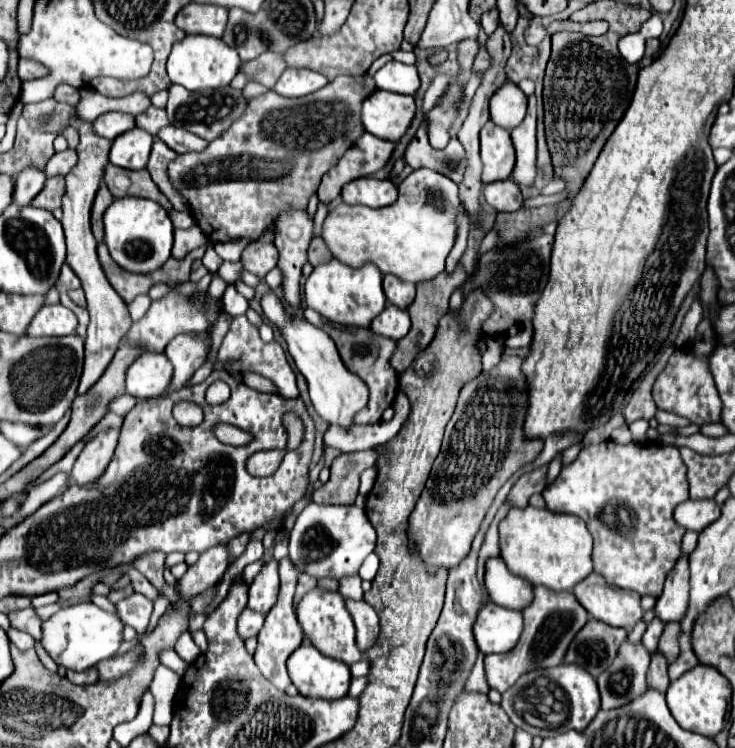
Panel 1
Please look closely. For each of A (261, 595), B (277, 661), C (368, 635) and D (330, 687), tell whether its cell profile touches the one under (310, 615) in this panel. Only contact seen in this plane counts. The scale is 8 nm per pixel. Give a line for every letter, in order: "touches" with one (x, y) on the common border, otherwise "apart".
A: apart
B: touches (299, 624)
C: touches (354, 626)
D: touches (327, 655)

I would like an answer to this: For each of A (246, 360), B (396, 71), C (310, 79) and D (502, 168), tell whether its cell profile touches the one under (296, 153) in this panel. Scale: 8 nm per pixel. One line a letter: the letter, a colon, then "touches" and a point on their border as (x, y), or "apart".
A: apart
B: touches (374, 82)
C: touches (299, 96)
D: apart

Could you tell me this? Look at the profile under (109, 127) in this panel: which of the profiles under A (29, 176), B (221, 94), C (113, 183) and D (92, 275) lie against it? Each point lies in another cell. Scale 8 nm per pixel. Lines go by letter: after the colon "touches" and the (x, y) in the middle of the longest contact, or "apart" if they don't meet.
A: apart
B: apart
C: apart
D: touches (99, 134)

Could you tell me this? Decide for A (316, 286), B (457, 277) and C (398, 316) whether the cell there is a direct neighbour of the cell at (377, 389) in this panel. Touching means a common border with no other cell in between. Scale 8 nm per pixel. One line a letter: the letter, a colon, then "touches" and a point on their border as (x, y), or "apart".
A: touches (333, 322)
B: touches (390, 361)
C: touches (373, 331)

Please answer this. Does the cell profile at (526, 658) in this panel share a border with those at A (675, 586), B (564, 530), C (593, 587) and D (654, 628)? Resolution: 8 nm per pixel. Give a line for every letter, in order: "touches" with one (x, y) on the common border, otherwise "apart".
A: apart
B: touches (552, 589)
C: touches (580, 603)
D: apart

